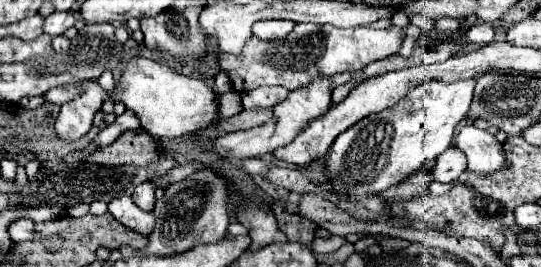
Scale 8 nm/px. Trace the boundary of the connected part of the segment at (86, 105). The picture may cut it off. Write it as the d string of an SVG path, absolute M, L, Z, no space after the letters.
M95 81L75 83L83 85L85 93L65 105L61 105L61 113L57 117L55 129L65 141L81 139L93 123L93 115L101 109L101 105L111 97L105 89L101 89Z

